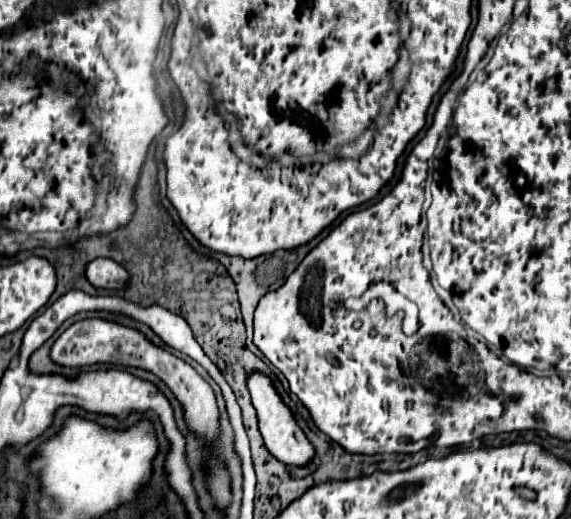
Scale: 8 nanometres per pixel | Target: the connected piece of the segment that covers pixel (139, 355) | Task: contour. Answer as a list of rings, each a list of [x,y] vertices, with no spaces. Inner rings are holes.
[[[81,319],[73,323],[69,329],[65,329],[59,339],[55,341],[51,349],[53,361],[69,367],[85,367],[85,365],[95,365],[95,363],[113,363],[113,365],[133,365],[147,369],[161,377],[175,397],[181,401],[183,411],[185,411],[185,421],[191,431],[197,431],[205,435],[207,439],[213,439],[217,435],[217,405],[215,405],[215,395],[213,389],[195,373],[191,365],[169,353],[167,349],[151,343],[139,329],[127,327],[115,321],[107,319]]]

